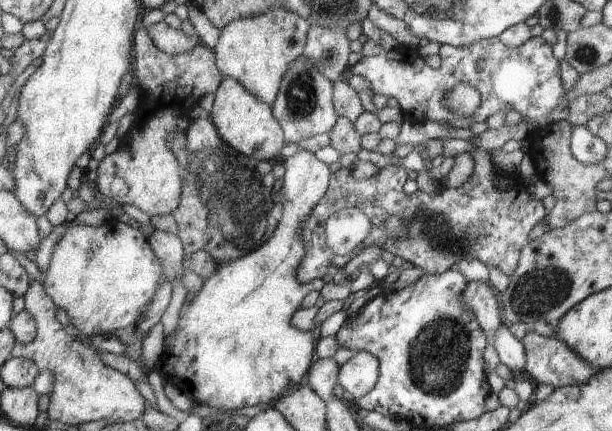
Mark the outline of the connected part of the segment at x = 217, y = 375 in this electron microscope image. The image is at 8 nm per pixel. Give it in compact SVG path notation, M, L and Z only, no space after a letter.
M299 150L292 157L281 159L281 163L285 169L280 189L284 203L281 203L282 216L273 234L257 250L234 261L217 264L218 268L204 279L201 289L183 303L177 326L168 336L170 341L161 355L164 380L180 386L199 405L207 405L215 411L233 412L255 404L271 405L307 384L310 370L320 359L319 333L295 326L295 312L303 308L301 302L309 292L319 291L325 284L323 279L308 283L299 280L299 268L306 258L302 225L314 206L326 196L333 174L329 164L317 159L311 151Z

